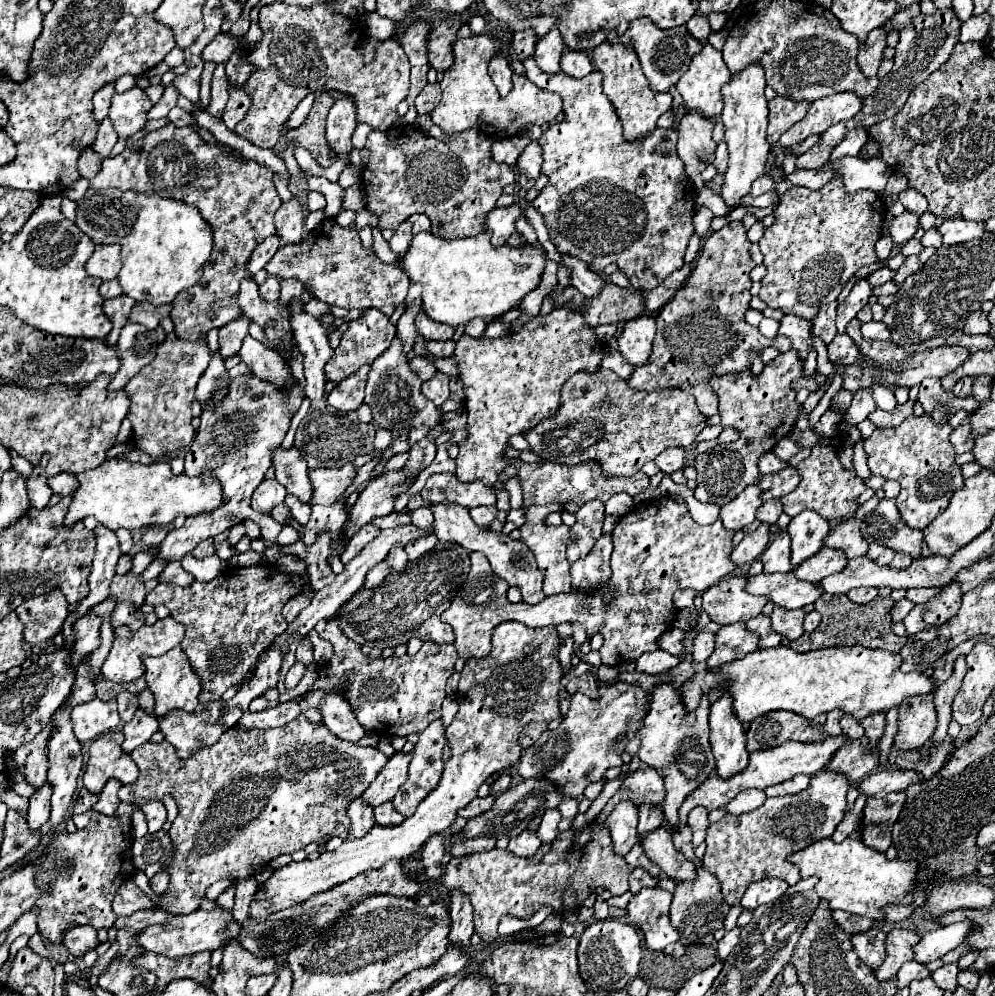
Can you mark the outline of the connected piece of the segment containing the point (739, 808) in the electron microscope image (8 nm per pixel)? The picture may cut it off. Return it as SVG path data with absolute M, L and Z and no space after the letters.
M745 789L743 793L739 793L729 805L727 805L727 813L733 815L741 815L741 813L749 813L757 807L761 807L765 803L765 791L757 791L757 789Z

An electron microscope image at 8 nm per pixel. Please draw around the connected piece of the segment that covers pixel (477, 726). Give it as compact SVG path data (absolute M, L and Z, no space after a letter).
M501 623L493 631L493 649L487 659L481 661L467 661L463 671L461 671L461 681L459 681L459 693L457 693L457 703L459 703L459 713L455 721L447 727L447 739L453 749L453 757L445 763L443 777L439 785L421 801L413 817L407 817L403 825L391 827L391 829L381 829L373 827L367 835L359 839L345 839L341 847L333 853L325 851L317 859L305 859L301 863L289 863L285 867L279 867L273 871L273 875L259 887L255 893L255 899L251 901L249 907L249 917L255 921L263 921L267 915L277 913L285 907L297 905L305 901L307 897L313 897L321 891L333 889L339 883L345 883L363 871L369 869L379 869L391 859L407 859L409 855L419 853L423 847L423 841L431 833L441 833L449 829L449 825L457 819L457 809L463 805L469 805L477 797L477 789L493 775L493 773L503 773L509 771L511 767L517 765L521 757L519 749L519 733L521 729L531 723L531 721L557 721L561 719L559 713L559 689L561 689L561 669L559 669L559 635L553 625L541 627L541 629L531 629L525 627L523 623Z

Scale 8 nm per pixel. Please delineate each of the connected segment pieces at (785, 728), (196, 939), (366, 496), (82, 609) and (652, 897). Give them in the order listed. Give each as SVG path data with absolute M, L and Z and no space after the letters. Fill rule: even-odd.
M775 711L765 713L763 717L757 717L751 725L745 725L747 733L747 749L749 751L761 751L777 747L785 741L823 741L827 737L827 731L821 729L825 725L825 715L819 715L815 721L807 721L791 711Z
M221 907L213 911L197 909L195 913L189 913L183 917L171 917L169 921L161 925L145 927L141 933L135 935L135 941L145 951L153 951L153 953L167 955L167 957L185 957L185 955L195 955L199 951L215 951L219 949L221 941L225 941L227 937L237 939L239 931L241 931L241 925L233 919L233 913L229 909L221 909ZM225 923L227 923L227 929L223 931Z
M397 469L397 471L389 471L389 473L379 475L377 479L373 479L361 491L357 503L349 511L349 519L345 523L345 527L347 527L345 539L351 539L353 533L359 531L359 527L371 523L375 517L393 513L393 507L395 507L395 501L397 501L397 495L393 493L393 487L403 485L403 481L407 481L411 477L413 477L411 473L405 473L403 469Z
M99 525L95 529L95 535L97 535L97 551L95 551L91 575L89 575L89 595L79 601L75 611L69 613L69 617L63 623L63 639L65 639L65 649L69 653L73 653L73 641L75 641L73 623L79 617L83 617L89 609L93 609L95 605L103 603L109 597L109 583L115 575L117 559L121 557L115 531Z
M661 887L641 889L627 905L631 925L643 931L651 951L663 951L667 945L679 941L679 933L669 921L669 905L671 893Z

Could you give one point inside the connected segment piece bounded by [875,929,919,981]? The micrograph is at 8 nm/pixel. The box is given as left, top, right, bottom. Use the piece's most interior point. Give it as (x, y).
(898, 944)

